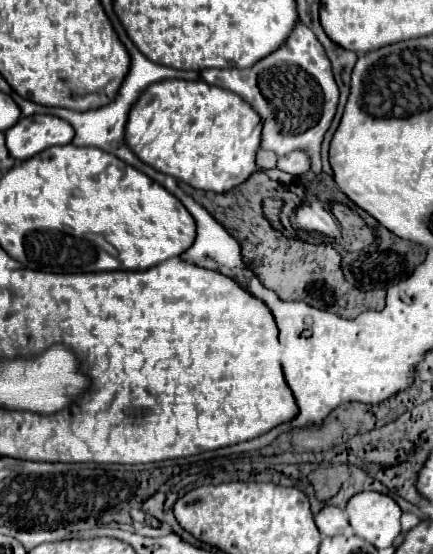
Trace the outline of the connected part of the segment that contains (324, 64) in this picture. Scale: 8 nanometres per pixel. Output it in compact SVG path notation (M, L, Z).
M300 21L290 37L274 53L246 69L204 69L200 77L208 85L216 85L240 95L262 119L262 149L286 155L304 151L310 159L310 171L320 173L320 145L328 131L338 105L338 87L330 73L330 61L318 45L318 39Z

